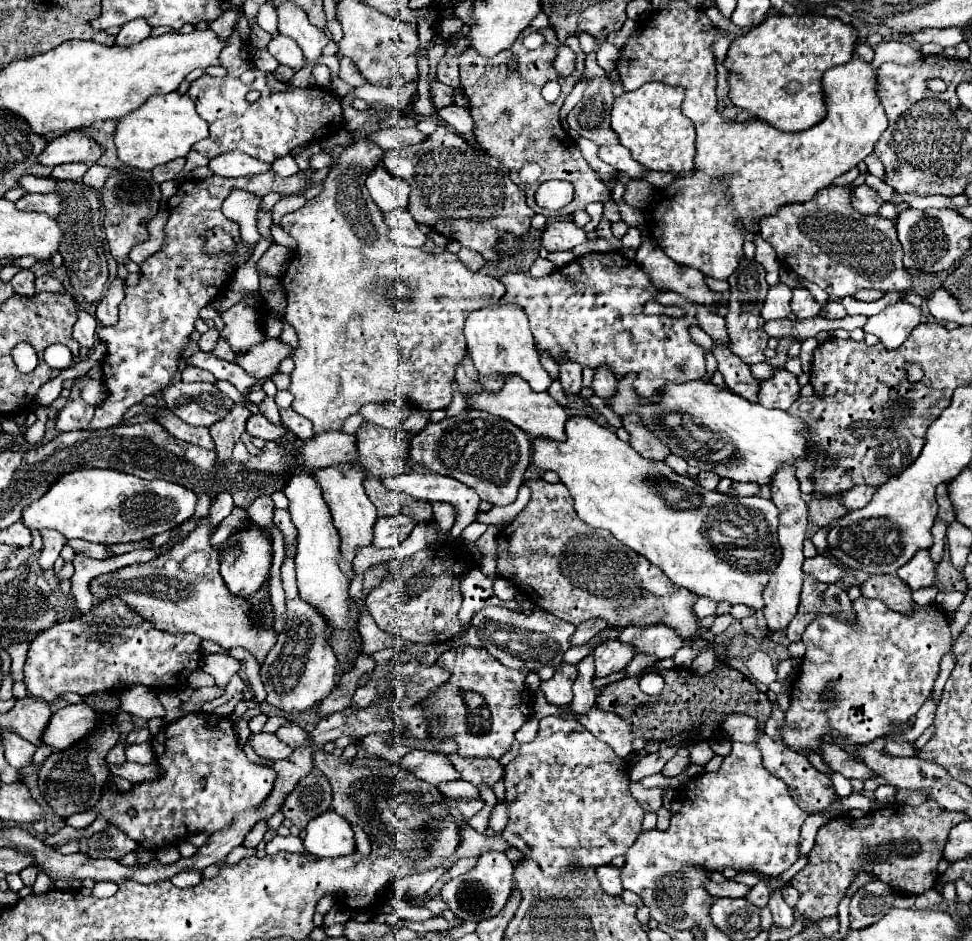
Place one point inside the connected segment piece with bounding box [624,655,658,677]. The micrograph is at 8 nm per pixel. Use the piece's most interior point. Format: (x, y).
(638, 664)

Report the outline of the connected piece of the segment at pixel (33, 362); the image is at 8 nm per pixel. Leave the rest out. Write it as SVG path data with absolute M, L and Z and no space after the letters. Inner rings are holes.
M28 343L16 345L16 349L12 351L12 357L18 370L24 374L32 372L38 364L37 353Z

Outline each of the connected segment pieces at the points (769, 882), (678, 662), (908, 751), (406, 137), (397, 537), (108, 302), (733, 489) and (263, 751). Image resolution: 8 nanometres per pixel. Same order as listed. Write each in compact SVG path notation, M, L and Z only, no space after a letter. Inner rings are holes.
M770 877L770 879L760 881L758 885L754 885L754 887L750 889L750 893L746 895L746 899L748 899L750 903L754 903L756 907L764 907L776 887L784 887L784 883L782 883L780 879L776 879L776 877Z
M682 645L682 647L678 649L678 653L674 655L674 665L688 669L690 663L692 663L692 659L694 659L696 655L698 655L698 651L696 651L692 645Z
M888 741L886 753L894 755L894 757L912 757L912 755L916 755L914 747L910 743L894 743L894 741Z
M386 127L386 129L378 129L370 135L366 135L366 139L372 141L374 145L378 145L384 151L390 151L390 149L400 149L400 147L406 147L406 145L420 143L422 139L426 139L426 135L420 133L416 127L410 127L410 129Z
M398 515L398 517L380 517L374 525L374 539L372 545L378 549L390 549L400 545L410 531L414 529L414 521L406 515Z
M116 279L96 307L96 319L100 321L102 327L118 323L118 305L122 299L124 299L124 281Z
M720 479L716 491L726 493L726 495L734 495L734 497L750 497L750 495L758 495L760 493L760 485L754 483L738 483L738 481L730 481L730 479Z
M258 733L252 739L252 747L260 757L268 759L286 759L294 751L286 743L282 743L274 733Z

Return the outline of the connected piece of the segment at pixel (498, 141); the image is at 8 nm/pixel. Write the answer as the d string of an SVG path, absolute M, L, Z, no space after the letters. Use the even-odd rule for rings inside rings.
M526 27L524 33L518 37L518 41L510 47L510 51L502 51L502 53L488 59L488 57L482 57L480 53L474 53L474 49L468 47L460 55L460 83L462 83L462 93L470 101L470 117L474 119L476 143L490 157L498 159L504 167L508 167L510 179L516 185L520 185L520 189L526 193L528 205L536 213L544 213L544 215L552 215L552 211L538 207L534 201L534 193L536 193L536 187L548 179L564 179L574 185L572 211L586 209L586 205L594 203L594 201L602 203L602 205L612 201L612 191L598 177L598 173L586 163L578 145L568 141L564 129L560 127L560 117L558 117L564 99L568 97L568 93L576 85L576 81L582 77L586 55L580 49L580 43L576 37L566 39L566 45L576 53L576 71L574 71L572 81L568 81L568 79L562 81L562 77L554 71L554 67L550 63L554 59L556 45L558 45L558 37L556 37L554 29ZM532 31L542 33L546 39L546 43L534 51L530 51L522 45L524 35L528 35ZM512 53L518 57L516 71L506 69L506 61L512 57ZM552 79L562 85L562 93L554 105L548 105L544 101L544 97L540 95L540 91ZM530 161L534 161L534 163L531 164Z

